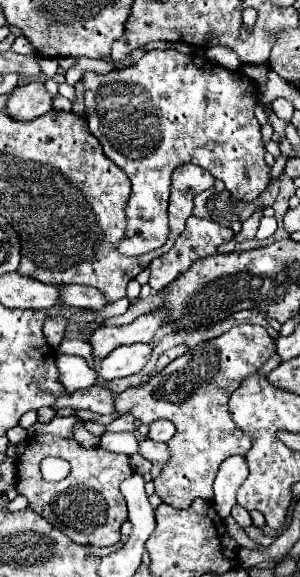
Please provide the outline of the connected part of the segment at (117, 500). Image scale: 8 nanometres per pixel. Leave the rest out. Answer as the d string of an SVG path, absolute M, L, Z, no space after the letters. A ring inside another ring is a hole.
M32 436L22 456L16 460L18 482L16 488L28 498L28 506L50 518L76 544L92 544L98 548L112 546L120 540L120 526L126 522L126 502L120 492L120 482L130 478L132 466L126 454L114 454L104 448L82 448L76 440L62 440L58 436ZM48 456L58 456L70 462L72 472L66 480L46 482L40 472L40 462Z

